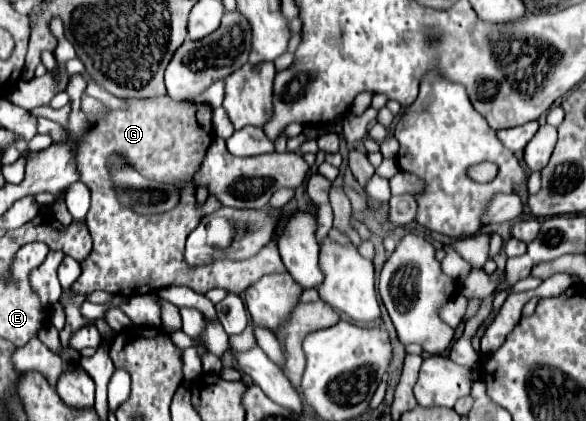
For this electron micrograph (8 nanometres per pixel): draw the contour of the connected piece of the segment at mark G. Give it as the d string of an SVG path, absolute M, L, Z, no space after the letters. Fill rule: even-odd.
M168 95L160 99L134 99L124 111L112 111L108 123L100 123L78 145L78 167L82 183L92 193L92 205L86 215L88 231L94 239L92 253L84 259L82 275L72 283L76 293L106 291L110 295L144 295L170 285L186 285L196 293L220 287L230 295L240 295L246 287L256 283L266 273L286 271L280 261L276 239L260 255L246 261L220 261L208 267L188 267L184 263L184 241L188 233L200 223L204 215L216 211L220 203L208 197L202 209L196 207L194 187L190 183L204 151L212 143L212 109L208 105L192 105L186 101L172 101ZM110 155L120 155L142 177L158 183L180 181L184 191L176 209L162 215L139 215L131 207L118 203L110 175Z

